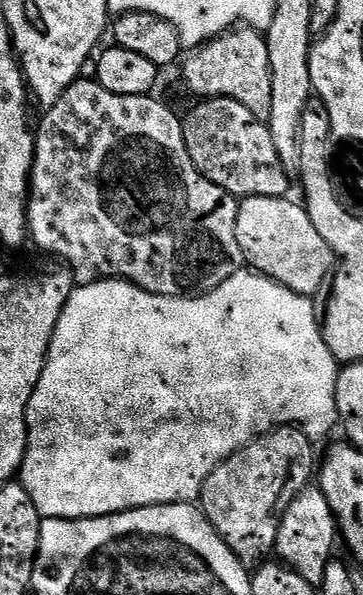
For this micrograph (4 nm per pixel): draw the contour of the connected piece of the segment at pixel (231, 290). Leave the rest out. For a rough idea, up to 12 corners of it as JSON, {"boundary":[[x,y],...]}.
{"boundary":[[250,268],[75,285],[26,413],[43,519],[190,502],[339,425],[319,311]]}

